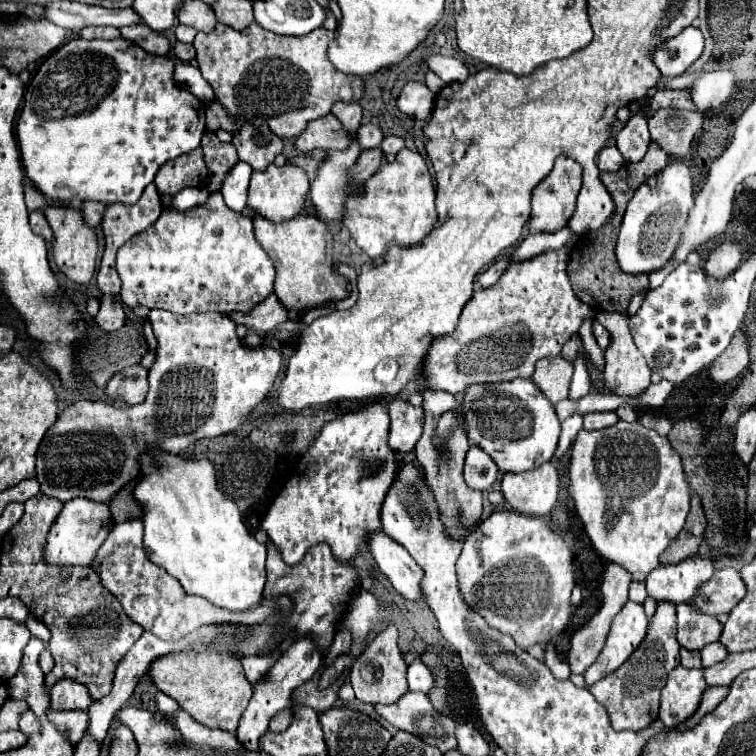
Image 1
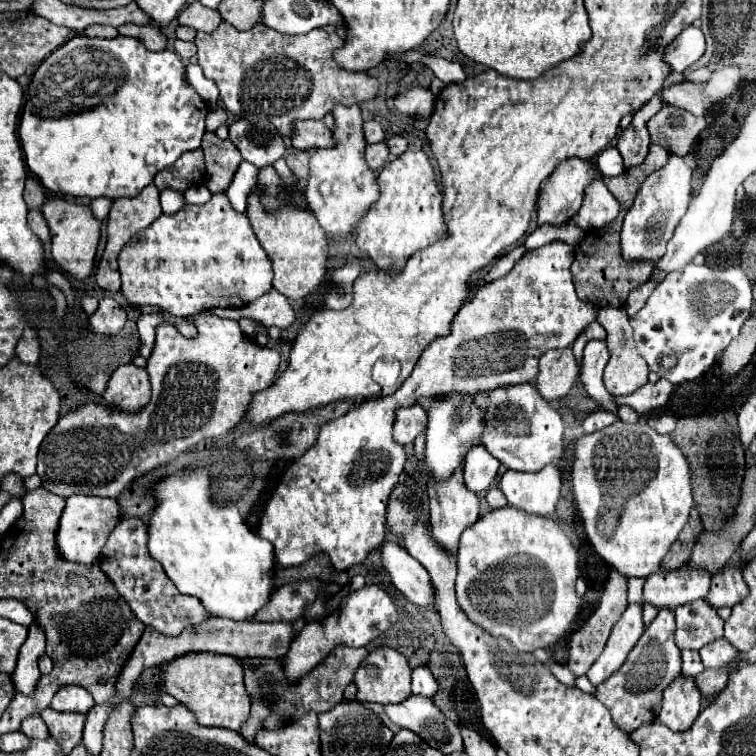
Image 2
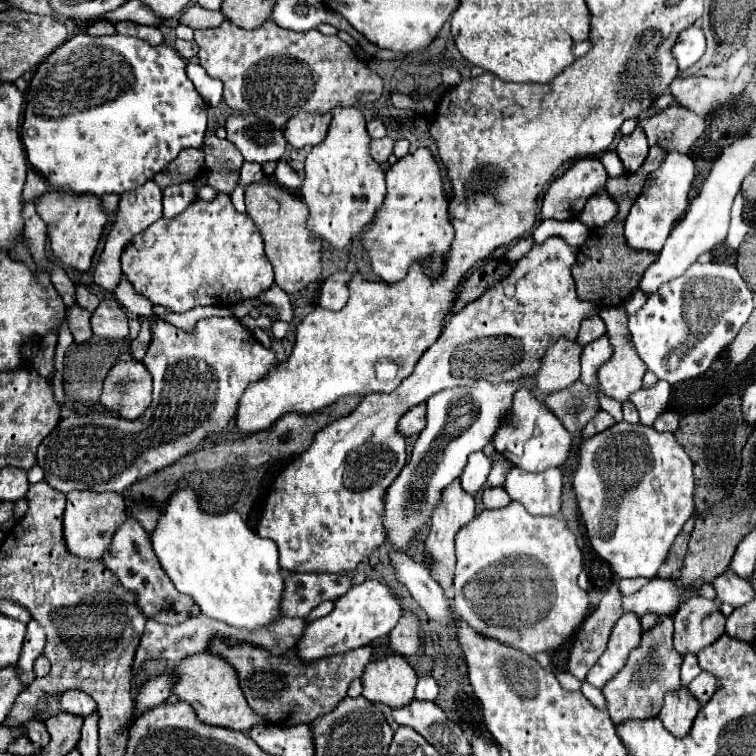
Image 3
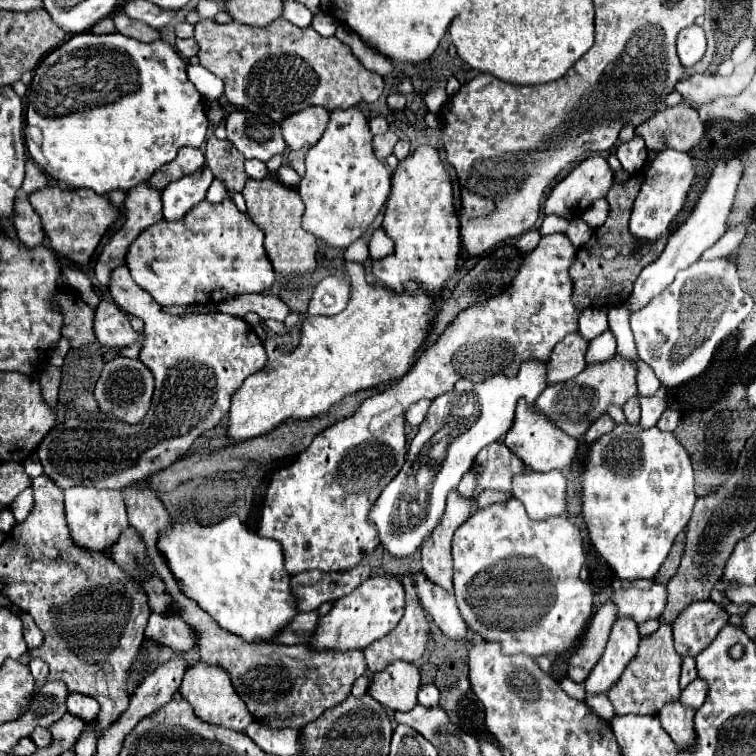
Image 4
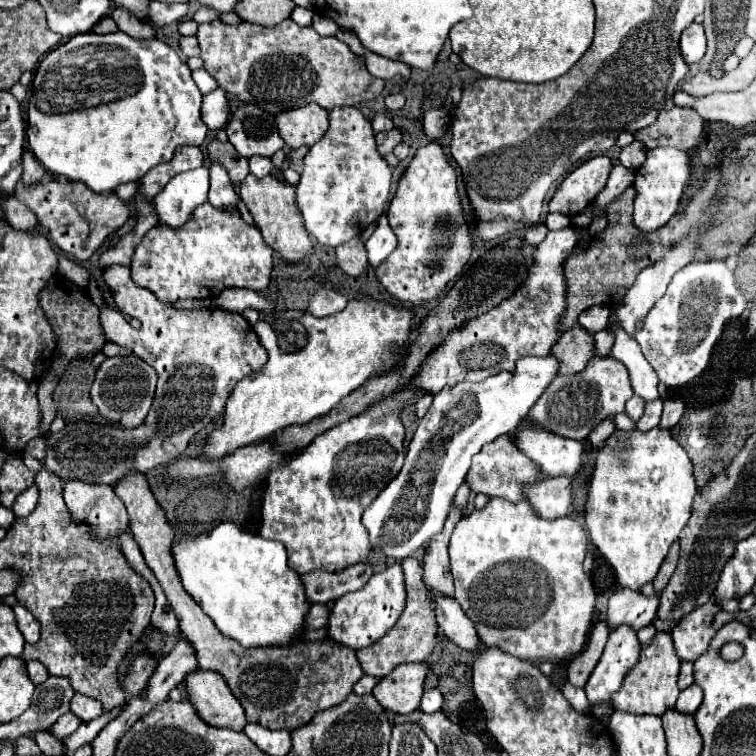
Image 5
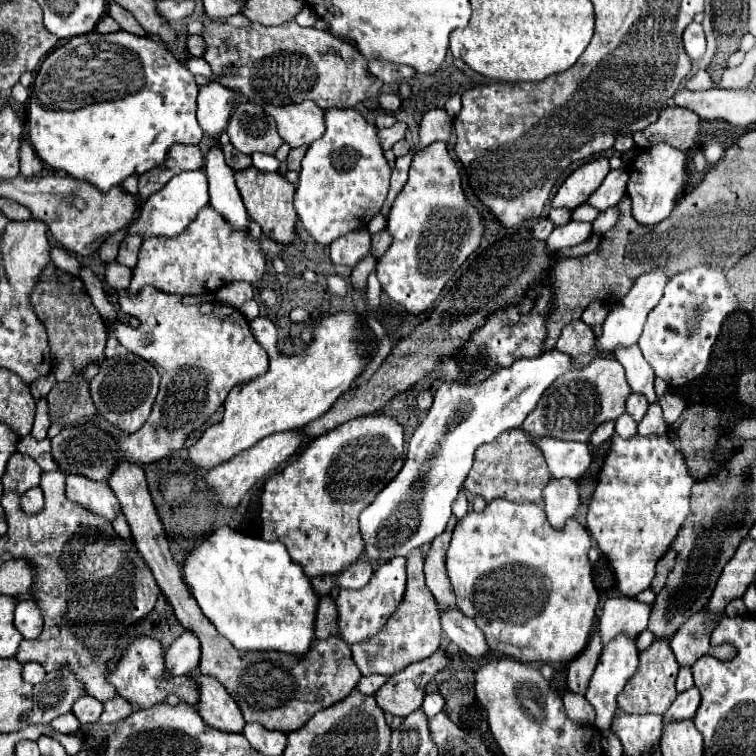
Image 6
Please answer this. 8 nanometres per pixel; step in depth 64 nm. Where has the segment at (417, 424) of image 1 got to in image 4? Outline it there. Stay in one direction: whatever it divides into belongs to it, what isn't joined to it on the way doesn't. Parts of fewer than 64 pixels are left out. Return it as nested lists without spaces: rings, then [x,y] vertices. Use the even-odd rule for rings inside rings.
[[[420,400],[416,404],[412,404],[406,412],[406,422],[410,426],[420,426],[420,422],[426,418],[426,412],[428,412],[428,406],[430,406],[430,400]]]

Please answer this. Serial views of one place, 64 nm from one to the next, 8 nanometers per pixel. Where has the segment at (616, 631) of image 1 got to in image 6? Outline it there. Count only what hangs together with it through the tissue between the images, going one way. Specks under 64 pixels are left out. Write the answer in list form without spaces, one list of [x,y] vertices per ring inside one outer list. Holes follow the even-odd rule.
[[[622,634],[620,638],[614,638],[602,650],[598,666],[592,674],[592,680],[590,680],[590,686],[588,686],[588,692],[586,692],[586,700],[596,710],[596,722],[594,722],[596,728],[602,728],[602,730],[610,728],[612,716],[616,712],[616,696],[622,692],[622,686],[626,686],[626,682],[632,678],[632,674],[636,672],[636,666],[638,666],[638,650],[636,650],[634,640],[628,638],[626,634]]]

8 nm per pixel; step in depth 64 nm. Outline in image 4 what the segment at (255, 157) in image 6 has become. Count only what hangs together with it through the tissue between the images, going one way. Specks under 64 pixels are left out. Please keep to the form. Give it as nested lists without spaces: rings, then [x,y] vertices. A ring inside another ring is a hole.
[[[246,160],[246,174],[248,178],[254,178],[254,180],[262,180],[268,176],[268,168],[266,168],[266,162],[260,162],[260,160]]]

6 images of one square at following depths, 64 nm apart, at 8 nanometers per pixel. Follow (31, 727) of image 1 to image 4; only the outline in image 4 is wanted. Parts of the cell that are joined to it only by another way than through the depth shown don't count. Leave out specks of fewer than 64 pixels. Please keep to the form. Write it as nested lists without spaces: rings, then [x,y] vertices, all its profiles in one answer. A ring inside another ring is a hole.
[[[36,728],[30,738],[34,740],[34,744],[36,744],[38,748],[46,748],[46,746],[50,746],[50,742],[52,742],[52,734],[48,734],[46,728]]]

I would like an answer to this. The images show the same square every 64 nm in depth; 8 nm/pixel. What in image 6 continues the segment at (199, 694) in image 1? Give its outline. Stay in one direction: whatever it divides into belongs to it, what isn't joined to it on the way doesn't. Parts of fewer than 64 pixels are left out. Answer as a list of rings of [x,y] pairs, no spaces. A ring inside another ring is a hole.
[[[208,676],[200,678],[200,706],[198,712],[204,722],[222,732],[242,732],[244,718],[232,696],[216,680]]]

